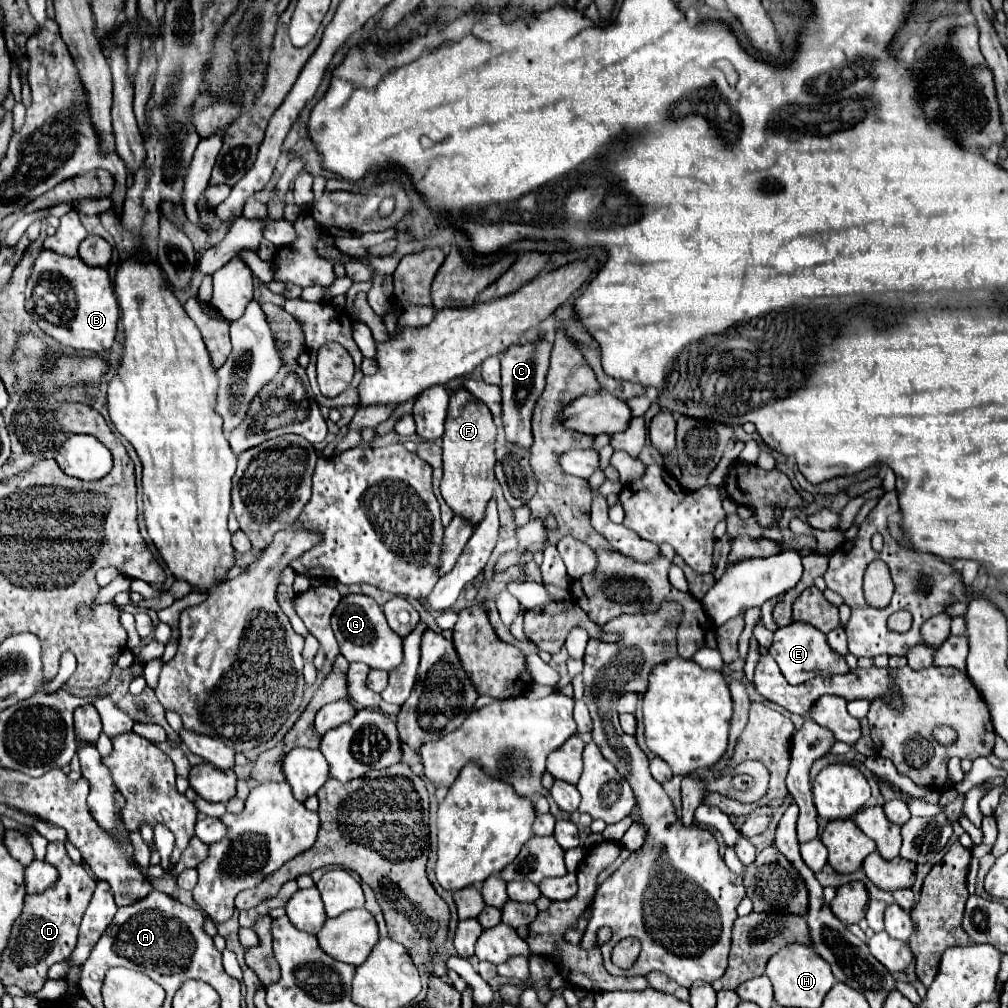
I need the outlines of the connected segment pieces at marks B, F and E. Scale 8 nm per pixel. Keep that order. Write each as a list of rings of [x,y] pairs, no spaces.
[[[43,251],[33,267],[33,275],[41,275],[41,273],[59,273],[61,277],[65,277],[65,281],[69,281],[73,285],[75,297],[77,297],[75,317],[67,325],[53,325],[47,319],[33,313],[33,319],[43,329],[43,333],[53,337],[55,341],[61,343],[61,347],[71,349],[71,351],[101,353],[101,351],[111,349],[111,345],[115,341],[115,333],[117,333],[119,307],[117,307],[117,299],[113,295],[113,287],[111,287],[107,269],[83,265],[83,261],[79,261],[79,257],[63,257],[53,251]]]
[[[457,389],[451,395],[445,419],[443,479],[439,489],[445,503],[453,509],[453,513],[463,517],[473,527],[481,523],[487,503],[493,499],[495,437],[497,437],[497,427],[493,423],[491,413],[487,413],[487,407],[481,401],[475,401],[475,397],[471,397],[471,393],[467,393],[465,389]]]
[[[787,625],[775,631],[773,645],[769,647],[771,657],[777,661],[781,673],[791,685],[805,683],[817,675],[831,677],[831,675],[843,675],[847,673],[847,663],[837,653],[831,653],[831,647],[827,645],[827,637],[819,633],[819,629],[811,629],[811,625]]]

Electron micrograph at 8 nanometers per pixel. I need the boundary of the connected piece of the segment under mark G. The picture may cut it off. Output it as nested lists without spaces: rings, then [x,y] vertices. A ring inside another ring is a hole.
[[[367,595],[343,597],[333,613],[331,625],[333,625],[335,639],[339,643],[341,655],[349,663],[359,661],[359,663],[369,665],[371,669],[381,669],[381,671],[391,671],[401,663],[403,639],[391,633],[391,627],[387,625],[387,619],[383,617],[383,609],[377,605],[373,597],[367,597]]]

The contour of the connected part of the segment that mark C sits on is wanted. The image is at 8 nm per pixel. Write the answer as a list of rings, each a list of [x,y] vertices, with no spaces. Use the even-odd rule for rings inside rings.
[[[537,339],[535,343],[527,345],[513,345],[509,351],[501,357],[501,419],[505,427],[505,439],[507,443],[515,443],[519,447],[531,447],[531,413],[535,407],[535,401],[539,399],[539,393],[545,389],[545,375],[549,367],[549,353],[551,343],[547,339]]]

